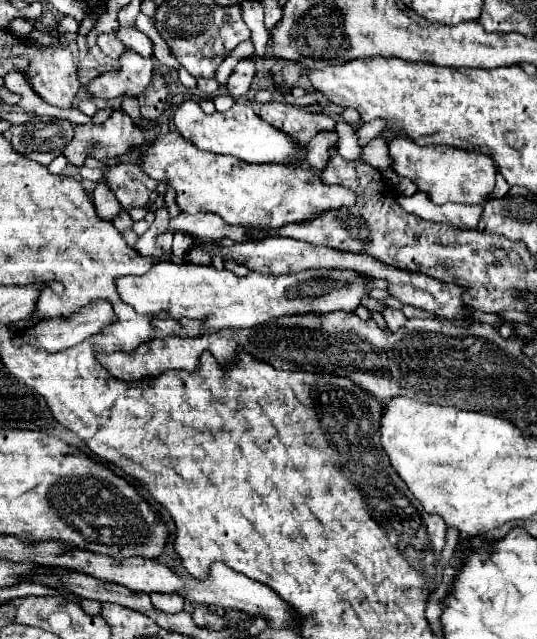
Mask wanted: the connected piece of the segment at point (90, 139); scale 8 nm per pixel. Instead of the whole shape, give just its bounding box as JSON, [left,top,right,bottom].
[63,110,145,168]

